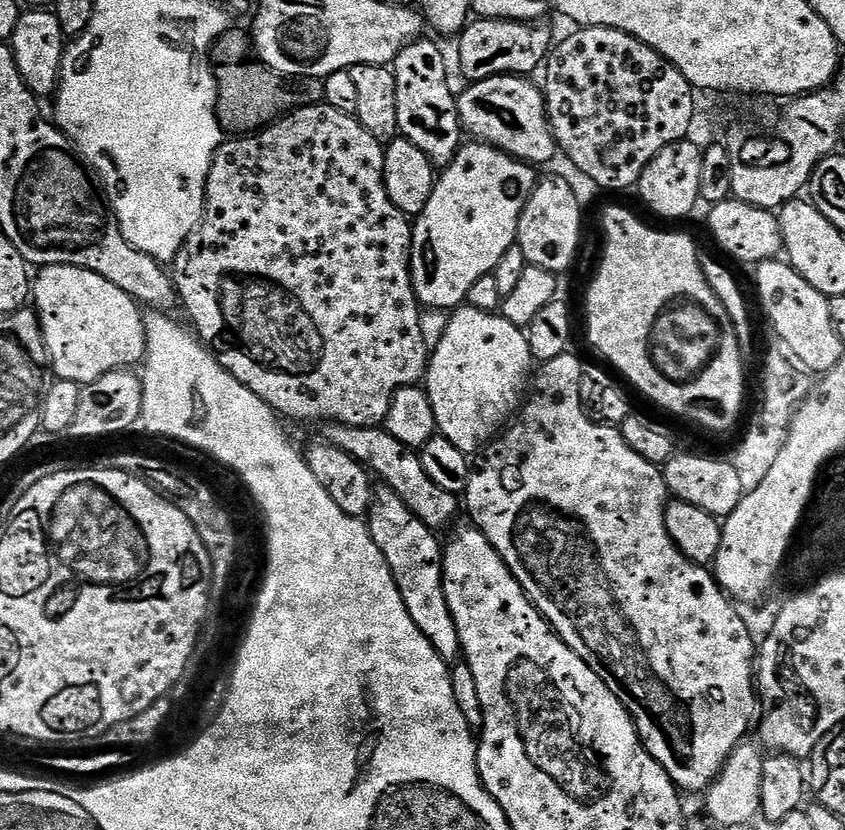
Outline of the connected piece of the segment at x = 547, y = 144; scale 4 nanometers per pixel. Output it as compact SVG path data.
M491 76L485 80L477 80L467 85L468 89L459 93L456 108L460 112L460 127L468 132L473 141L481 144L491 144L493 148L502 150L515 160L522 160L525 164L541 166L548 164L558 156L556 136L552 132L552 124L548 121L548 103L544 100L544 93L539 87L532 85L531 79L523 76Z

